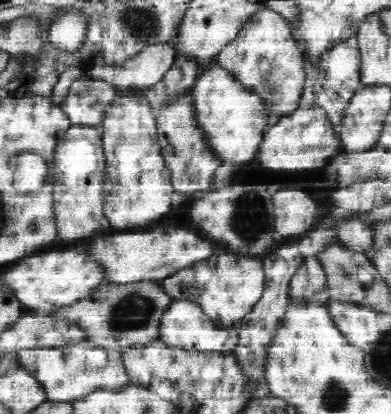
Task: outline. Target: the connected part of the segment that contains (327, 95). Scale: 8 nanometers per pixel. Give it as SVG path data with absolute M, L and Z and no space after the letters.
M357 37L348 38L341 44L333 44L329 48L329 54L323 57L319 69L307 68L306 81L301 100L303 107L325 106L329 110L331 122L340 127L344 120L344 112L350 103L351 97L363 86L361 82L361 57L358 49Z

